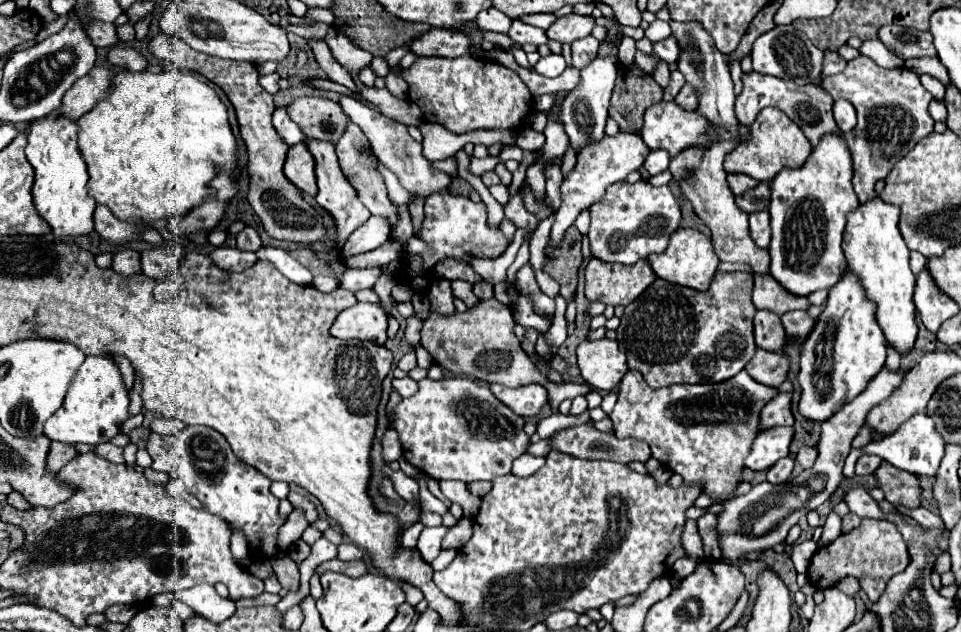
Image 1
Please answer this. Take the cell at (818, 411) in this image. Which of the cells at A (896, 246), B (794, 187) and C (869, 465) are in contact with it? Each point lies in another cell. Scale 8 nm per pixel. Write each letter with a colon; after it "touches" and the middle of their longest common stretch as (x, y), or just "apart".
A: touches (872, 300)
B: touches (838, 279)
C: apart

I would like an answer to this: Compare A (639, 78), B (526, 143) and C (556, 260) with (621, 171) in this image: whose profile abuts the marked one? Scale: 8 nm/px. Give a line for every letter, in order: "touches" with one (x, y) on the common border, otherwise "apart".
A: touches (628, 132)
B: apart
C: touches (561, 238)

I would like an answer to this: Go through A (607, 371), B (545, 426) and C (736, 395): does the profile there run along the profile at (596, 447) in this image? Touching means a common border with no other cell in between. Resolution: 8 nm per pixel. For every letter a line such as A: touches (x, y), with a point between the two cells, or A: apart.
A: apart
B: touches (565, 428)
C: touches (635, 439)

